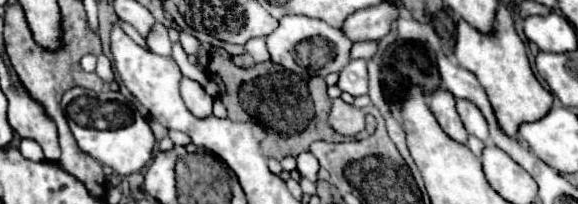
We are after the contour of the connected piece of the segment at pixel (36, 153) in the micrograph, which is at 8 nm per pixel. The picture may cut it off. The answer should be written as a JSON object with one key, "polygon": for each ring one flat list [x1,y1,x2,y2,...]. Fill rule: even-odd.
{"polygon":[[22,140,22,144,20,144,18,150,28,160,34,160,34,162,42,162,44,160,44,152,38,146,38,142,34,142,34,140]]}

